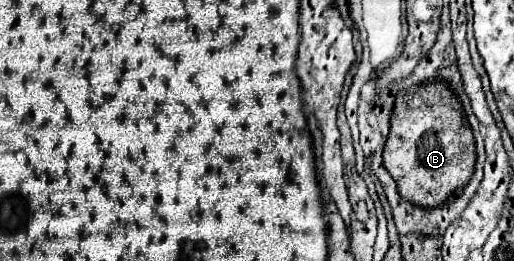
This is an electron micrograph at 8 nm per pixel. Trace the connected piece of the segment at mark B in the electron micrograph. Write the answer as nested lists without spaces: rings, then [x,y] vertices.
[[[435,80],[421,86],[411,86],[409,90],[397,94],[391,118],[391,132],[383,148],[383,166],[393,176],[403,200],[411,200],[411,204],[419,204],[419,208],[439,208],[447,204],[451,196],[457,196],[461,188],[469,184],[475,172],[475,160],[475,138],[467,122],[467,114],[445,82]]]

